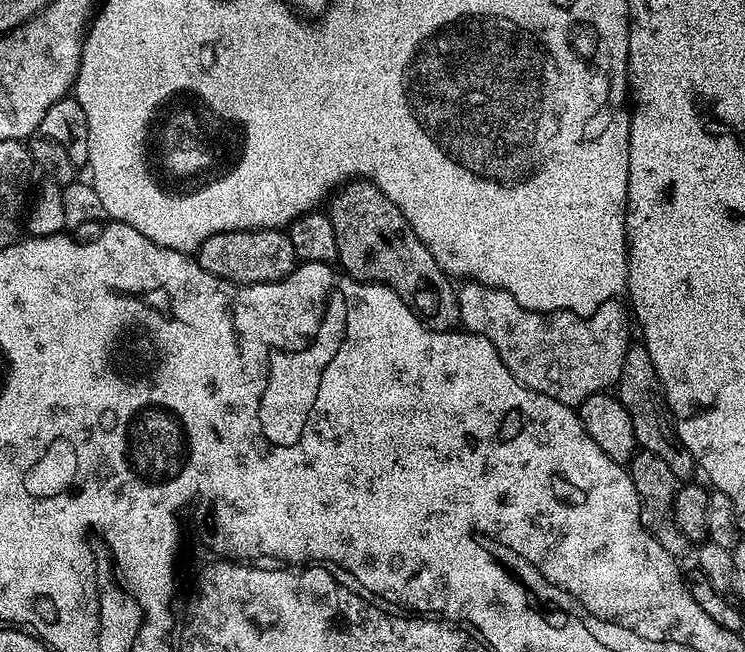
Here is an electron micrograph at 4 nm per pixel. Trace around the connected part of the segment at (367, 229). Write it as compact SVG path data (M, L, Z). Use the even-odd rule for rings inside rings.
M363 178L349 179L331 193L327 204L326 214L330 218L330 226L334 226L336 260L343 271L356 280L385 284L387 288L392 288L408 303L413 314L434 332L450 332L460 324L457 285L448 273L441 270L438 262L434 262L430 250L416 237L414 230L406 222L402 210L398 210L398 206L390 202L390 198L377 184Z

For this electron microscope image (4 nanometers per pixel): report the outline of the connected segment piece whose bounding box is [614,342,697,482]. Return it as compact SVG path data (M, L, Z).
M643 342L629 343L626 350L626 358L622 362L622 374L620 381L614 385L615 395L619 396L622 406L626 406L626 414L630 414L630 422L634 422L634 434L636 443L641 449L650 454L658 454L666 466L670 466L670 474L676 476L677 481L688 482L693 479L692 472L697 471L696 459L686 450L686 446L680 441L680 435L676 433L676 426L672 419L672 413L668 410L668 402L664 398L664 383L658 378L658 370L654 370L654 362L650 362L650 354Z

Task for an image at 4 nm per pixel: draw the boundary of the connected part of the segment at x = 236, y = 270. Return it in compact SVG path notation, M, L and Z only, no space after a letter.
M247 228L233 232L216 232L200 244L194 253L194 259L200 263L202 270L223 280L229 280L231 284L272 284L276 280L285 280L298 263L287 231L279 228Z

